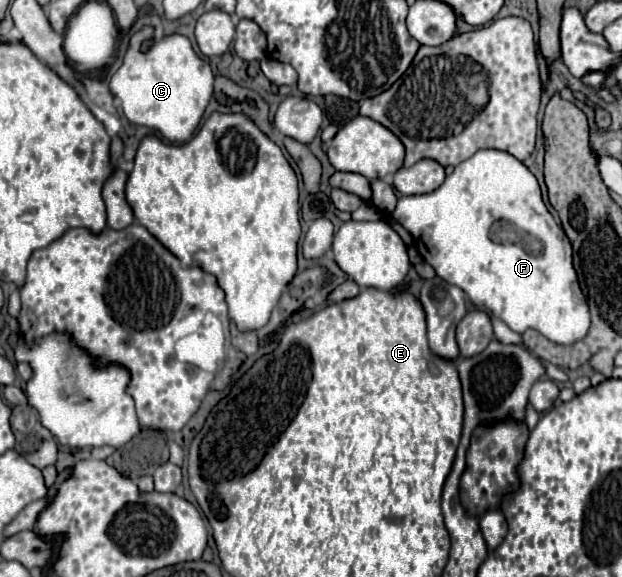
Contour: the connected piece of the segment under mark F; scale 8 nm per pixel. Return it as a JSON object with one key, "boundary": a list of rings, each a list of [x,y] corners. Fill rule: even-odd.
{"boundary":[[[481,149],[459,163],[445,183],[433,193],[399,197],[393,217],[411,233],[421,257],[441,279],[461,287],[471,303],[503,319],[513,331],[537,329],[559,345],[571,345],[589,329],[589,305],[581,293],[571,259],[571,243],[547,211],[535,175],[513,155]]]}

